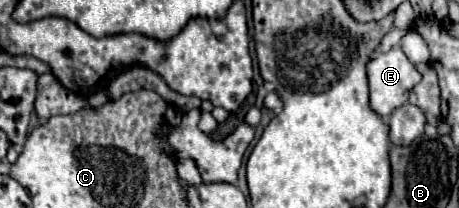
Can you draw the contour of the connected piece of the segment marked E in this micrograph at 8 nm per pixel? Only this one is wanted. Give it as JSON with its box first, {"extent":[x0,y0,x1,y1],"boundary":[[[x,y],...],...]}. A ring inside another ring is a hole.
{"extent":[368,47,422,119],"boundary":[[[392,47],[388,53],[374,57],[368,63],[368,83],[370,83],[370,107],[384,119],[408,101],[408,93],[422,75],[416,65],[404,55],[400,47]]]}

